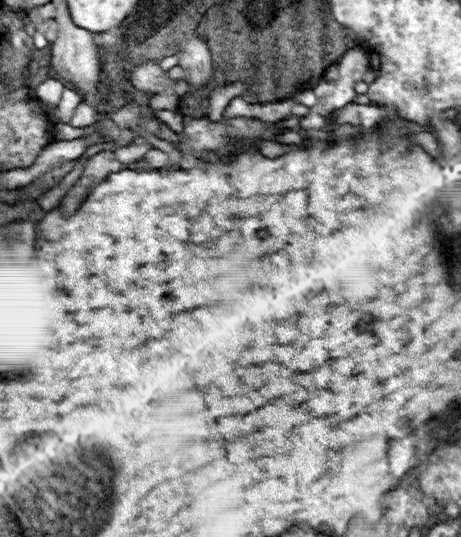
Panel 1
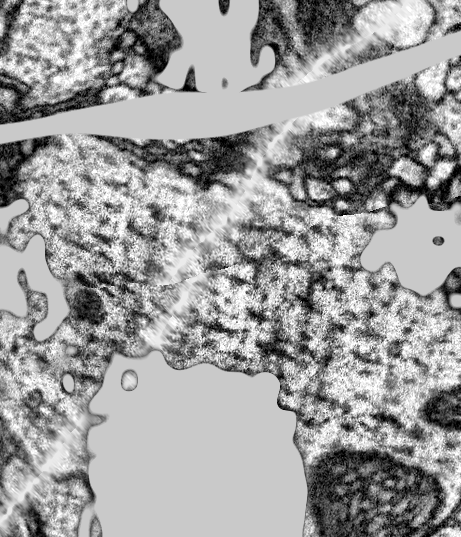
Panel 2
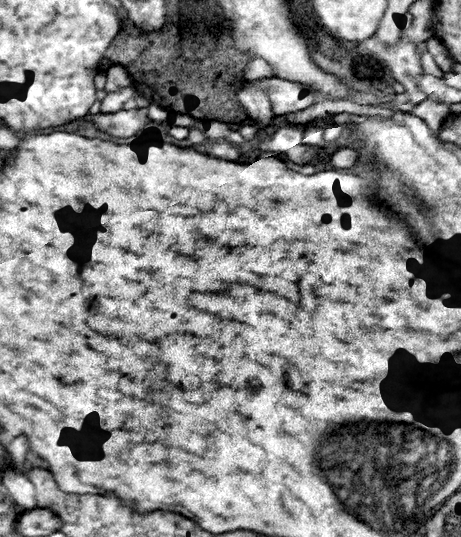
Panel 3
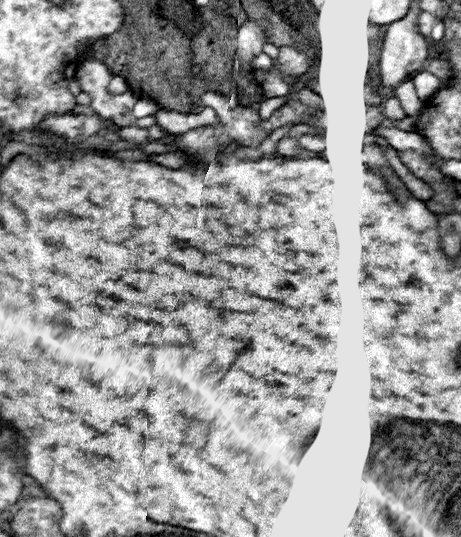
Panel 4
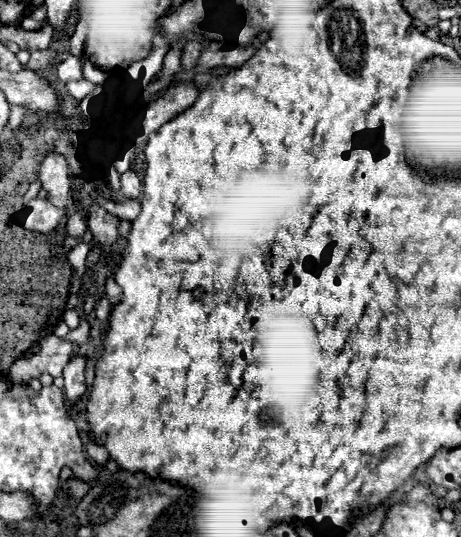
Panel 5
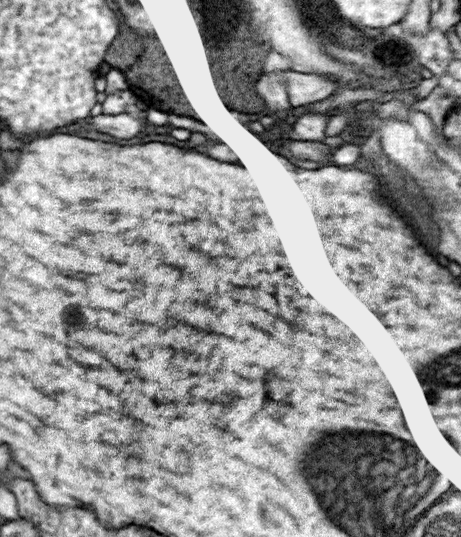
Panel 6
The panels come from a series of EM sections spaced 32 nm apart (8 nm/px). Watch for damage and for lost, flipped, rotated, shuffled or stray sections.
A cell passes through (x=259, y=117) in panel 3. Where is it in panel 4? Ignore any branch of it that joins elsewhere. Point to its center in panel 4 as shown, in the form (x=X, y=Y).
(x=250, y=40)

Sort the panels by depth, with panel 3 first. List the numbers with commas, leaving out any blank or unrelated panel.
3, 6, 2, 5, 1, 4

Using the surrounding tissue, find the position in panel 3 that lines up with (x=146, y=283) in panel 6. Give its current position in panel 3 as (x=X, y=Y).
(x=165, y=274)

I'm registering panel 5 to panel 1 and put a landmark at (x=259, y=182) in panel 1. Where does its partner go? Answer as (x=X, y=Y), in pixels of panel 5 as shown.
(x=149, y=285)

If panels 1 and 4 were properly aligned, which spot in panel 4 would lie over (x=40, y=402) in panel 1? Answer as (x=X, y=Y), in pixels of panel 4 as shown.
(x=438, y=393)

